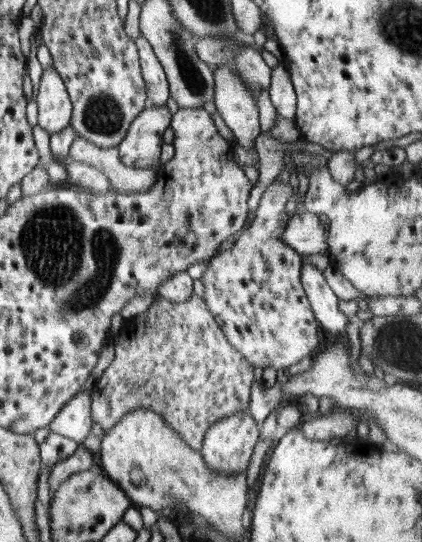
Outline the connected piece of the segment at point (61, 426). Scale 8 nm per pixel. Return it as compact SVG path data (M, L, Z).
M79 392L51 420L50 431L83 444L91 431L91 392Z

